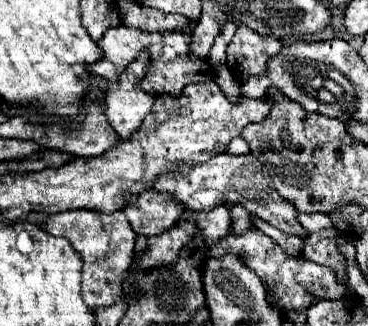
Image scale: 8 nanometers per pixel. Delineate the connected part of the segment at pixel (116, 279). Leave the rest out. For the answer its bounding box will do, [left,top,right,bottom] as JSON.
[40,209,136,309]

